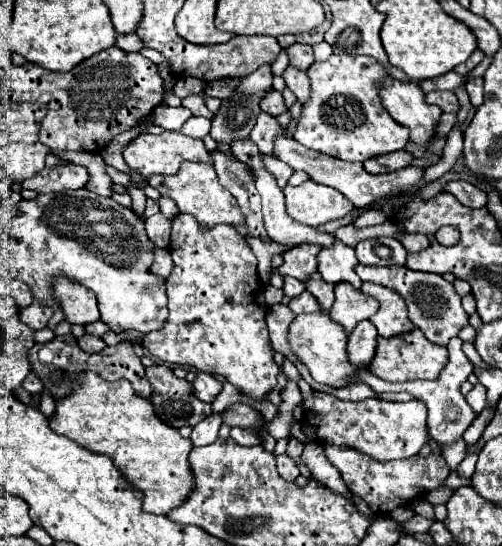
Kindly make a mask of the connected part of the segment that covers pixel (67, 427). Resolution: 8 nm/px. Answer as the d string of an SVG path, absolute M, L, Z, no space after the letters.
M73 373L71 393L57 399L49 427L63 433L77 445L111 457L125 481L141 493L147 513L165 515L181 505L193 487L187 455L193 449L191 439L179 435L177 429L165 425L153 411L153 405L139 397L127 379L105 381L95 373Z

